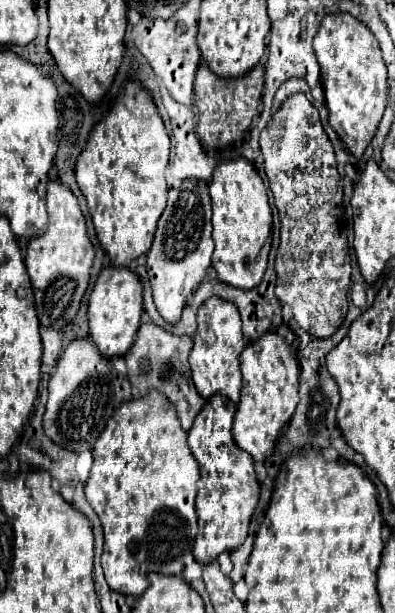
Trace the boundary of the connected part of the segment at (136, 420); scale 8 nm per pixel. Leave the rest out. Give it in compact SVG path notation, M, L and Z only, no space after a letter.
M155 389L147 391L139 399L123 401L95 441L93 467L85 483L85 497L99 515L105 531L105 551L101 565L113 591L139 597L147 585L145 573L157 571L165 575L179 575L183 571L185 555L193 551L191 547L197 535L197 479L199 465L187 447L187 433L181 429L173 403L169 403L169 399L165 399L165 395Z

